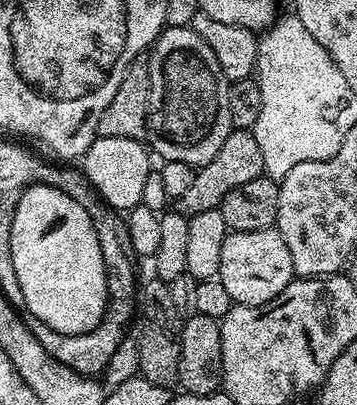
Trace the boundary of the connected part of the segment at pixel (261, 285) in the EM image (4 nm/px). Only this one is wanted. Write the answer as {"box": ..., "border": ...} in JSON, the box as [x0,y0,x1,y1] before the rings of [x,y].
{"box":[219,228,296,306],"border":[[[277,228],[269,230],[256,230],[254,232],[229,231],[224,240],[224,248],[220,251],[219,280],[228,288],[228,296],[231,303],[239,306],[263,306],[265,302],[271,302],[289,282],[294,281],[296,275],[292,268],[292,255],[288,252],[288,244],[284,244],[284,236],[280,236]]]}

